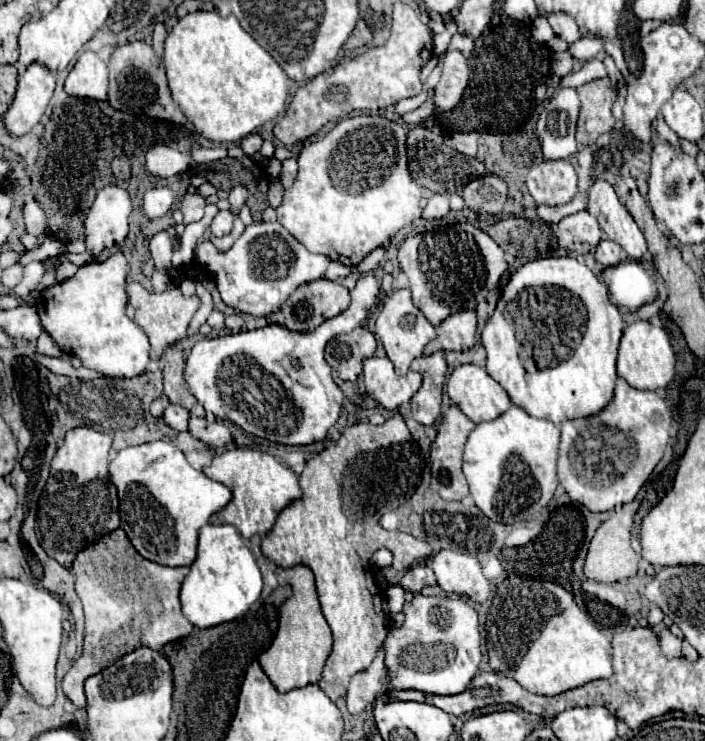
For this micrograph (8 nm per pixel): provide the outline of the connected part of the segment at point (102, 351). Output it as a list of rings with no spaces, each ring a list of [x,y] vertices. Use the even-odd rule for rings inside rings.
[[[117,252],[105,262],[81,266],[73,278],[43,290],[37,300],[41,324],[57,346],[67,354],[75,354],[85,368],[113,378],[141,376],[151,364],[145,332],[125,316],[127,272],[129,264],[125,256]]]

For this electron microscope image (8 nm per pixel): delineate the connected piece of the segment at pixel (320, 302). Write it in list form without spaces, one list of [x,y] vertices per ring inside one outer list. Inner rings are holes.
[[[325,278],[301,284],[291,296],[281,312],[285,316],[285,326],[297,332],[313,330],[349,306],[349,290],[341,282]]]

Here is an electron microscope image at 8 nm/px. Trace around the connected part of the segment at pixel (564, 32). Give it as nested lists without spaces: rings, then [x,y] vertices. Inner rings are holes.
[[[551,12],[551,14],[547,16],[547,20],[549,20],[551,28],[555,30],[555,34],[557,34],[559,38],[563,38],[565,42],[573,44],[575,40],[581,38],[579,28],[577,28],[577,22],[575,22],[569,14],[565,14],[565,12]]]

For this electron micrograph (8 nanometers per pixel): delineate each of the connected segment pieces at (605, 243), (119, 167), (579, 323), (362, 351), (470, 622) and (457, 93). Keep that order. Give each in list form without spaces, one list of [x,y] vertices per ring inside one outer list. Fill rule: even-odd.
[[[601,240],[597,246],[597,252],[595,252],[595,260],[601,266],[615,266],[615,264],[623,262],[625,258],[627,258],[625,250],[613,240]]]
[[[115,158],[111,162],[111,172],[117,180],[129,180],[131,178],[131,164],[125,158]]]
[[[549,256],[531,260],[511,274],[493,316],[487,320],[481,332],[481,344],[487,350],[487,374],[507,390],[511,402],[531,416],[551,420],[559,426],[569,418],[585,418],[597,414],[613,398],[617,380],[615,362],[621,334],[623,318],[619,308],[611,304],[607,286],[599,282],[595,274],[573,256]],[[527,288],[535,290],[543,310],[543,322],[549,328],[553,354],[559,356],[555,366],[551,360],[547,362],[549,366],[535,376],[529,376],[523,368],[523,362],[519,360],[519,342],[515,338],[513,320],[505,308],[509,296],[519,296],[519,292]]]
[[[359,326],[349,334],[335,336],[325,350],[325,358],[333,368],[333,376],[355,382],[363,372],[363,360],[375,354],[377,342],[369,328]]]
[[[417,596],[403,606],[405,622],[401,628],[393,628],[385,640],[385,666],[389,672],[389,684],[397,690],[419,690],[425,694],[451,696],[467,690],[471,680],[479,674],[481,664],[481,634],[477,612],[461,598],[449,596]],[[437,646],[453,646],[455,652],[433,652]]]
[[[449,50],[443,60],[441,80],[435,86],[433,102],[437,110],[451,110],[463,96],[463,90],[469,82],[469,66],[465,56],[459,50]]]

